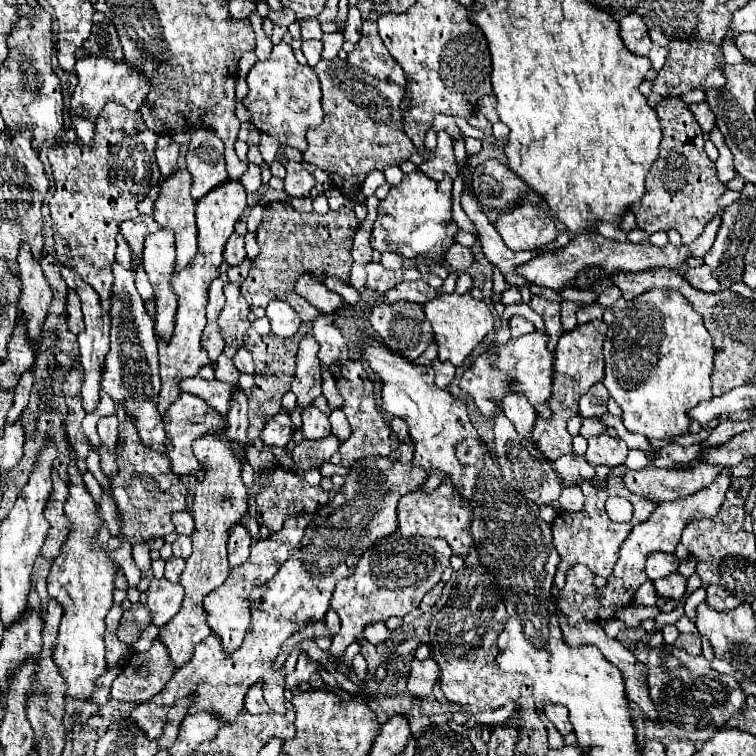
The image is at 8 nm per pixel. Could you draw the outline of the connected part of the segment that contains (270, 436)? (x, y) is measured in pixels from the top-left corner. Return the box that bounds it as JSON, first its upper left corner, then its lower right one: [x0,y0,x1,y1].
[261,411,293,447]

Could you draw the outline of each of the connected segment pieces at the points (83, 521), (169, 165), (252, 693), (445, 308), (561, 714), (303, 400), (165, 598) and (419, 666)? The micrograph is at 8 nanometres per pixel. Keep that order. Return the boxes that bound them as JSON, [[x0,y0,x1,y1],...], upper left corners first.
[[47,449,115,699],[155,143,179,177],[245,681,269,713],[423,293,493,367],[545,703,573,737],[291,335,321,407],[147,577,183,627],[407,657,439,697]]

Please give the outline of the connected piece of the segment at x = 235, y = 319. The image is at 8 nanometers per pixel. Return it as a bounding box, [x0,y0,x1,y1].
[217,283,251,357]

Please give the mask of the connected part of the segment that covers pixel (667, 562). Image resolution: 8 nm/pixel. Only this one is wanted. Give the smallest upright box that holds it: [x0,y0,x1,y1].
[645,553,679,581]

